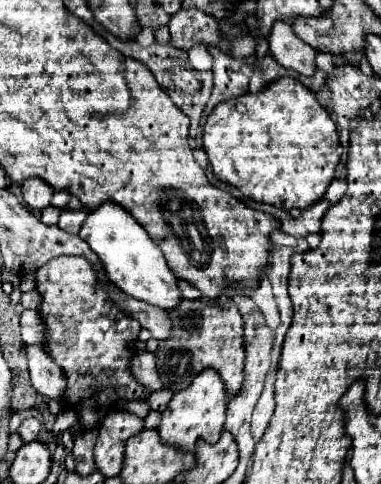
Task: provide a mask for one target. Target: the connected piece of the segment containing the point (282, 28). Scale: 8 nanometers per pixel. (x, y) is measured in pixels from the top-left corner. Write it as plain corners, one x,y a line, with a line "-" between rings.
275,21
269,33
269,51
285,69
293,69
301,75
315,73
315,49
303,43
289,23

